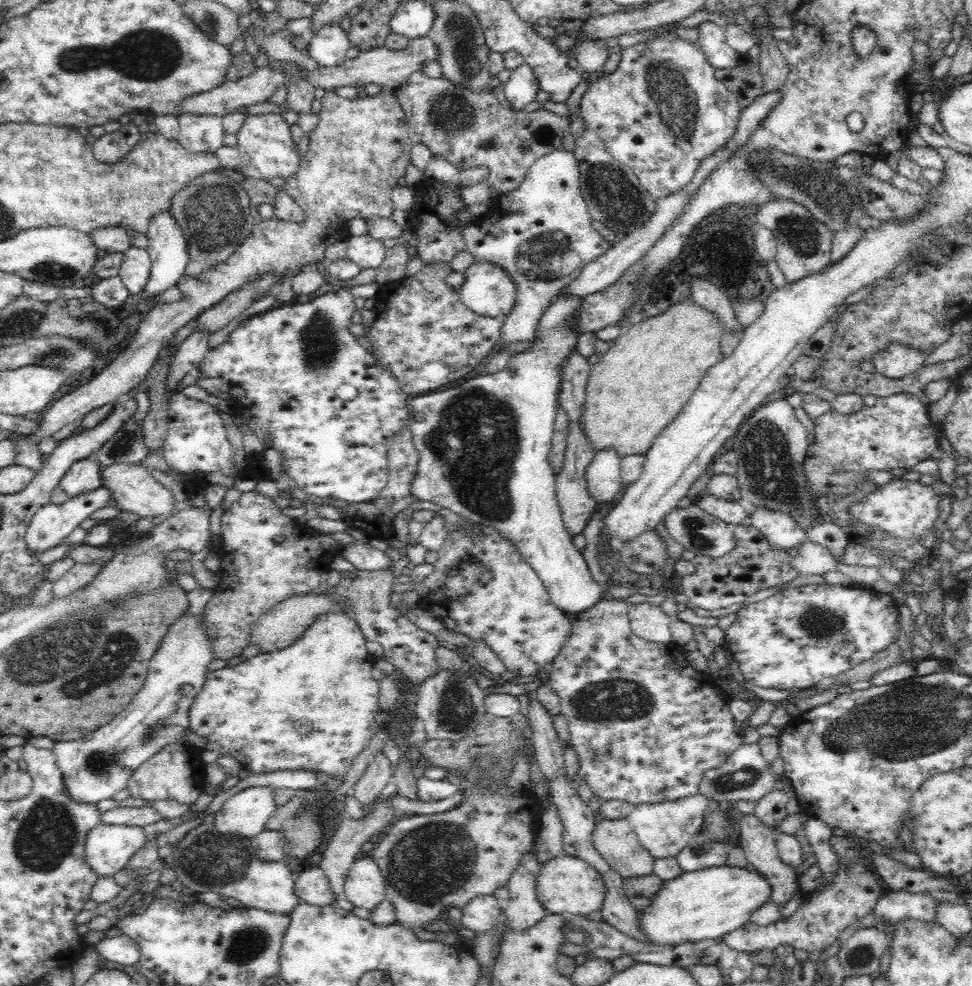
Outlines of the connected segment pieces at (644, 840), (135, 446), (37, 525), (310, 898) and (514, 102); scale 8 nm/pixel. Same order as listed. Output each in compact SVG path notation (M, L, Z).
M699 794L653 804L636 805L627 820L642 845L654 858L676 857L688 846L690 838L700 832L709 800Z
M136 414L124 420L112 438L108 438L98 450L92 452L101 469L114 463L138 464L148 456L143 425L135 419Z
M100 484L100 486L92 488L92 490L80 492L80 494L76 494L76 496L70 496L70 498L62 503L52 503L51 501L48 502L48 504L44 504L42 508L34 512L30 524L27 526L25 541L28 546L28 551L32 552L32 556L35 556L40 554L40 552L56 547L56 544L58 544L64 536L68 536L72 530L78 528L80 523L86 520L86 518L89 518L93 512L104 508L104 506L109 506L108 503L111 500L113 500L111 490L108 490L105 484Z
M320 866L299 870L294 891L299 901L306 903L322 906L335 902L329 881Z
M521 64L512 71L510 80L502 84L506 103L512 110L522 110L526 104L536 100L541 90L538 79L529 64Z

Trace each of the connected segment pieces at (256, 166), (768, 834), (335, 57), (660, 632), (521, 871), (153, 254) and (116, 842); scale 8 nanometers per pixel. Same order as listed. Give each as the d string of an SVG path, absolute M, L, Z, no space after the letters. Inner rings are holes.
M246 114L244 122L235 133L236 148L241 154L241 163L236 171L246 179L269 180L280 178L286 180L300 170L302 156L294 150L294 140L290 135L290 125L282 119L281 114Z
M754 813L744 815L740 820L739 828L741 832L737 845L744 851L748 862L769 883L772 900L783 907L793 896L802 891L799 885L799 877L796 876L793 868L790 868L779 855L776 840L779 829L764 825L764 821Z
M339 23L323 26L318 34L311 35L307 53L322 66L338 66L346 58L351 47L349 35Z
M648 602L630 604L627 615L632 632L637 637L652 643L671 643L670 617L660 605Z
M534 852L525 854L516 870L512 872L509 900L504 904L502 924L508 931L523 931L536 926L547 915L536 897L536 880L541 869L541 862Z
M162 211L155 214L150 221L147 232L147 251L151 258L151 270L148 283L142 290L142 298L149 299L159 298L165 291L172 286L177 285L188 263L188 243L182 235L182 230L176 224L176 220L170 217L168 211Z
M99 823L86 837L85 861L98 876L112 876L125 869L128 860L147 840L140 826Z

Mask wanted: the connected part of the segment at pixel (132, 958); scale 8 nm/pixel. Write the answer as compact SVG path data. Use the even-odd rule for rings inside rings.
M128 935L104 937L94 947L100 955L104 956L109 965L116 962L117 964L134 966L138 960L138 956L140 956L138 944Z

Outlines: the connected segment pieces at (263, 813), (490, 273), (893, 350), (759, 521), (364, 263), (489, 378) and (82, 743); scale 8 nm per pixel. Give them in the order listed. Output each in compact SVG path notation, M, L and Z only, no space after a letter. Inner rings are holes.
M252 786L234 794L216 813L216 821L213 824L218 834L232 833L251 839L263 832L266 822L270 820L278 806L275 801L276 790L270 786Z
M475 260L463 274L465 282L460 286L461 302L481 317L496 318L503 322L505 317L512 312L516 304L516 296L518 296L516 283L512 281L508 272L494 263Z
M891 343L874 355L870 361L874 364L876 372L896 379L923 367L929 354L900 343Z
M763 506L754 508L748 513L752 526L755 526L772 546L790 550L803 542L808 536L793 516L781 510L770 510Z
M368 234L351 236L347 257L361 269L377 268L382 265L386 249L378 239Z
M566 288L561 289L559 294L551 301L551 306L542 314L540 320L538 320L538 326L536 326L536 333L533 337L533 346L524 352L512 354L508 359L506 368L500 370L500 372L492 372L492 374L481 374L473 378L466 380L460 386L456 388L450 388L447 390L431 391L423 393L422 395L411 396L407 402L408 411L410 411L409 429L412 433L412 442L416 451L418 451L418 464L416 464L416 474L414 474L414 480L410 482L410 493L414 500L428 500L448 508L456 514L460 514L464 518L474 523L480 523L487 527L492 527L502 535L506 537L508 541L512 541L512 545L516 547L516 551L522 555L522 559L536 571L536 574L543 582L545 589L550 595L551 601L557 606L558 609L563 611L569 616L581 613L590 606L594 606L600 600L600 594L607 592L608 588L604 585L597 584L588 571L588 566L582 557L582 552L571 541L571 535L565 527L561 510L556 498L556 475L550 467L549 452L552 446L552 435L554 430L554 422L558 416L559 406L559 392L561 390L561 382L563 381L563 364L568 358L568 355L572 355L572 352L576 350L576 346L579 342L580 333L575 328L574 319L576 319L576 312L580 310L582 302L586 297L574 297L574 295L568 295Z
M188 608L168 626L166 634L160 640L158 650L148 662L146 680L134 698L110 722L90 734L76 740L55 742L53 754L58 768L62 772L64 787L68 795L76 802L100 802L113 798L128 786L134 771L147 762L154 754L160 753L170 744L182 744L183 736L189 728L189 710L194 697L203 689L208 666L215 660L213 655L213 638L207 634L203 612L193 614Z

